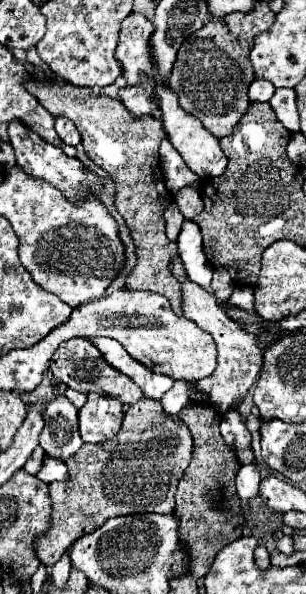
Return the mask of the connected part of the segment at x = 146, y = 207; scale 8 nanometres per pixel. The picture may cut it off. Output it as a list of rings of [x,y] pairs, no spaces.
[[[37,79],[27,85],[51,115],[63,115],[75,123],[87,155],[103,167],[117,185],[115,207],[125,217],[137,247],[137,265],[127,279],[127,289],[161,293],[171,301],[173,311],[181,315],[181,281],[169,273],[169,263],[179,257],[179,251],[177,243],[167,239],[163,219],[163,211],[171,203],[171,193],[167,191],[159,169],[159,143],[165,137],[161,121],[155,117],[143,117],[137,121],[117,99],[109,99],[105,95],[93,97],[93,91],[85,87],[81,89],[69,83],[41,83]]]

